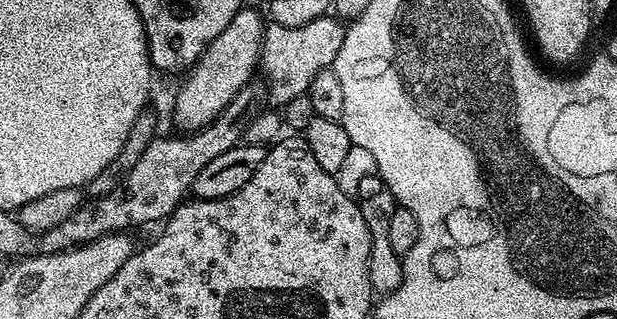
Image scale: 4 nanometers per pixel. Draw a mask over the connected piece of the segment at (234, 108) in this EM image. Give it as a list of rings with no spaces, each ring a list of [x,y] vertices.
[[[250,84],[244,90],[240,90],[235,96],[235,100],[231,100],[231,104],[227,104],[227,108],[223,108],[220,116],[209,126],[192,131],[188,136],[177,136],[181,138],[164,138],[164,136],[161,136],[151,144],[147,144],[143,156],[139,156],[135,168],[131,168],[128,178],[124,179],[120,188],[114,190],[112,194],[102,198],[94,198],[88,204],[81,205],[71,216],[67,216],[67,220],[63,220],[55,228],[40,231],[38,238],[41,239],[38,240],[36,249],[42,254],[54,254],[60,250],[69,250],[73,246],[82,246],[91,240],[102,238],[108,234],[132,231],[132,226],[145,226],[148,222],[164,223],[175,207],[180,206],[186,195],[192,191],[193,181],[195,176],[199,176],[200,170],[205,165],[211,164],[211,160],[217,159],[222,152],[231,152],[231,148],[242,145],[245,128],[249,124],[249,119],[254,116],[258,109],[257,101],[263,98],[262,91],[260,94],[255,86]]]

